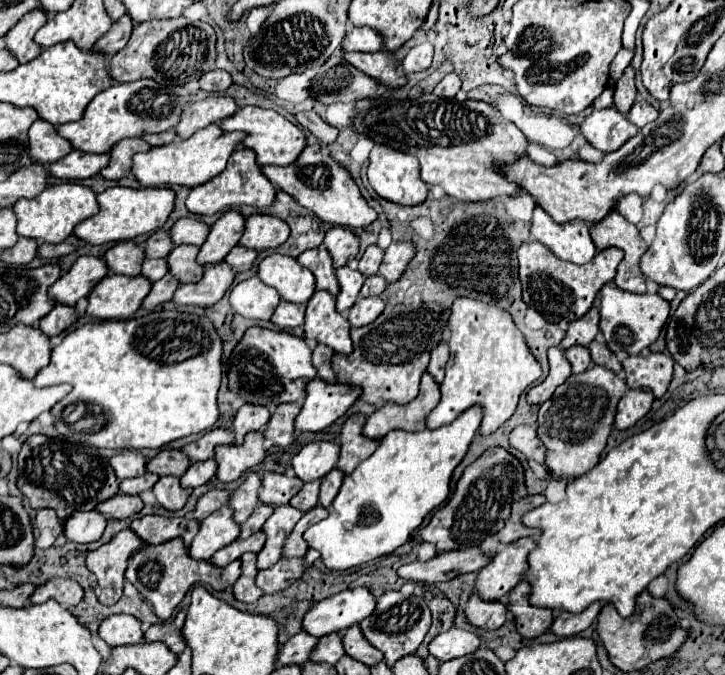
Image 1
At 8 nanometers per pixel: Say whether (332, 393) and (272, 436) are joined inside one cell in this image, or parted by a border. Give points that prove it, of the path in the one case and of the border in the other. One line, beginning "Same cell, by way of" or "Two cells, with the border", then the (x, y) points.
Two cells, with the border (297, 434), (294, 427), (294, 421), (297, 417), (297, 414), (299, 414), (299, 412), (301, 411), (302, 402)

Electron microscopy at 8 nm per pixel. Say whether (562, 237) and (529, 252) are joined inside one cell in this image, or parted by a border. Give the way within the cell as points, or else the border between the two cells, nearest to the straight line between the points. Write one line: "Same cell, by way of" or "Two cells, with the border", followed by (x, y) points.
Two cells, with the border (535, 241), (539, 241), (547, 246), (557, 258), (578, 265), (590, 262), (598, 251)

